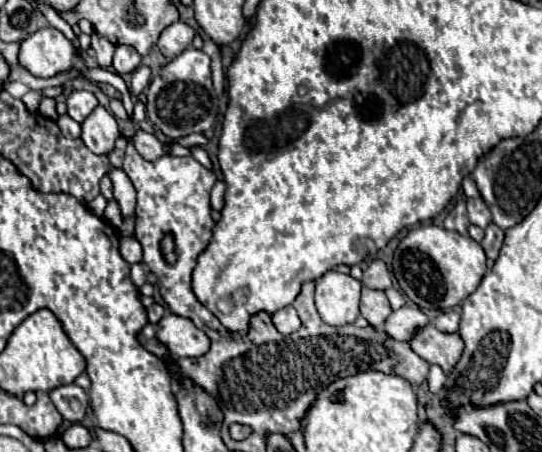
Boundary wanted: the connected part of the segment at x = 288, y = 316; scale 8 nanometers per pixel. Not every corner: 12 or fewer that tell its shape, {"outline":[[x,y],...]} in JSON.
{"outline":[[294,306],[272,314],[276,330],[292,334],[302,324]]}

